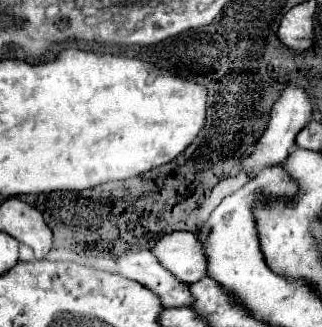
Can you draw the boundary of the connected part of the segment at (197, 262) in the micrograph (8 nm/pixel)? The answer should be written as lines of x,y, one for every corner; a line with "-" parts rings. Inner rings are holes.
173,232
163,236
153,248
161,264
181,282
193,284
205,278
205,252
195,232

